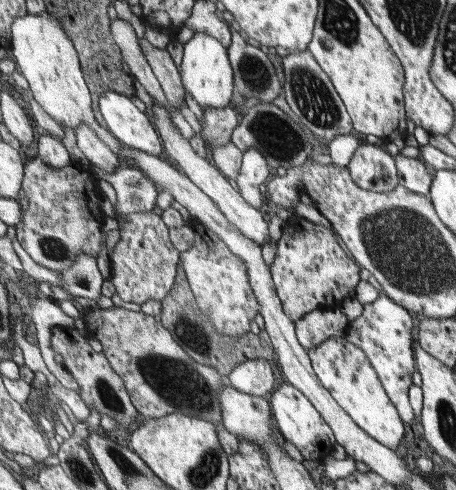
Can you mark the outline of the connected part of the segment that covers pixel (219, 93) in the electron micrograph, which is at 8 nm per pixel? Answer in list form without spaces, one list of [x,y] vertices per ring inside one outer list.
[[[194,33],[184,46],[180,71],[185,88],[201,108],[225,108],[235,92],[235,70],[229,56],[229,46],[209,33]]]

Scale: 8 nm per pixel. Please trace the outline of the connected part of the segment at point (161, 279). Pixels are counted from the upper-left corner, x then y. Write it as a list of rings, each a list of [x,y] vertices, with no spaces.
[[[133,212],[119,228],[120,240],[109,254],[111,282],[117,295],[125,302],[143,305],[149,301],[163,301],[176,285],[181,253],[171,242],[169,228],[159,214]]]

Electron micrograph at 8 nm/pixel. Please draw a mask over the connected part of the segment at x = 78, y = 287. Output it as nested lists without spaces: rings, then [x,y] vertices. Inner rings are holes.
[[[80,254],[75,264],[61,271],[63,290],[75,297],[98,301],[103,288],[103,274],[99,272],[94,256]]]

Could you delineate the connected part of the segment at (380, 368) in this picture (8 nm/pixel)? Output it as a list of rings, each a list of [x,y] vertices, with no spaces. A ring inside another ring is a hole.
[[[379,293],[377,299],[364,306],[361,316],[350,322],[345,337],[349,342],[364,350],[372,362],[372,368],[376,370],[384,391],[389,395],[389,400],[397,407],[401,420],[405,424],[413,420],[413,412],[407,402],[407,388],[413,385],[411,374],[415,370],[413,366],[413,349],[411,343],[413,332],[413,320],[407,310],[397,306],[396,301],[391,302],[383,293]]]

